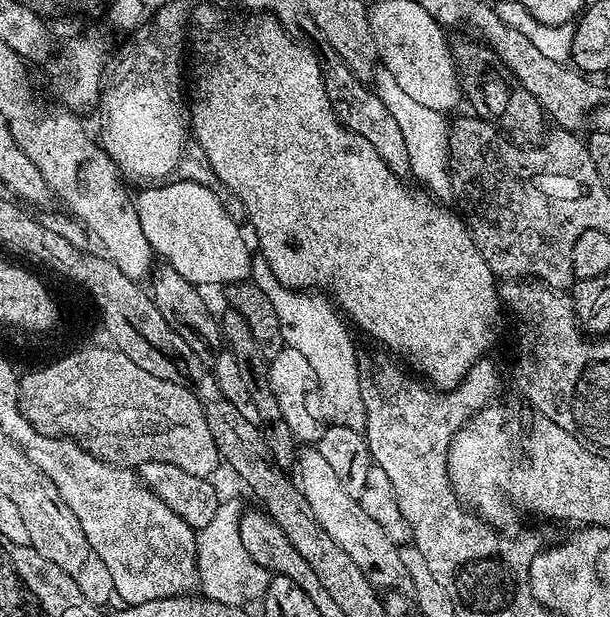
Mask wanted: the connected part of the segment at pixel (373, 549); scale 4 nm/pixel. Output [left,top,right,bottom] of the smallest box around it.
[296,445,413,593]

